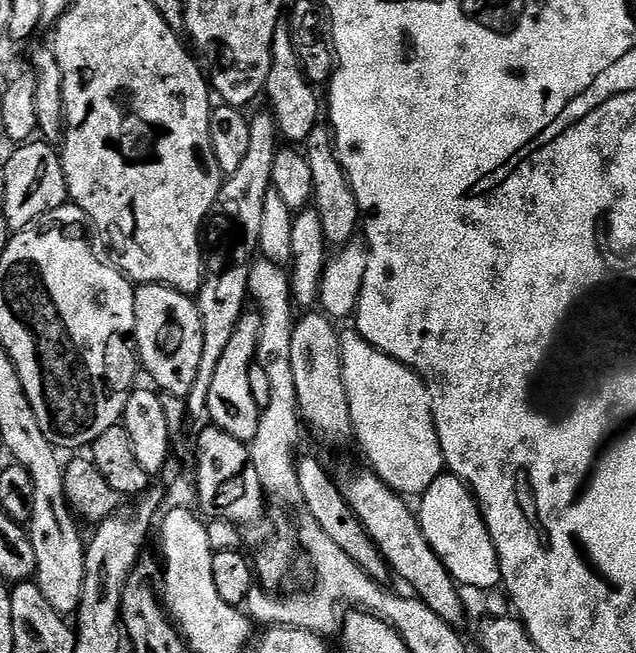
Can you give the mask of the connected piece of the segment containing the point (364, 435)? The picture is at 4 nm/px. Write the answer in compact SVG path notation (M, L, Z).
M349 330L343 333L344 375L354 380L354 436L364 440L364 456L369 460L371 471L391 486L393 492L405 498L420 498L424 491L445 471L444 455L440 449L440 439L436 433L436 423L432 417L432 403L428 397L428 387L417 372L398 362L392 356L377 350L360 337L359 332Z

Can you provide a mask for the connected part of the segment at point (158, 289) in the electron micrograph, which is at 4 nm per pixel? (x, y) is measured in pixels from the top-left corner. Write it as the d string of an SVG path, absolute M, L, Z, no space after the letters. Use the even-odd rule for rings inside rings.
M142 284L136 288L134 294L134 322L136 330L134 343L138 353L139 363L148 371L161 393L169 396L183 396L190 394L190 386L194 386L194 378L198 378L198 362L202 362L202 318L196 309L195 299L185 296L182 292L175 292L165 284Z

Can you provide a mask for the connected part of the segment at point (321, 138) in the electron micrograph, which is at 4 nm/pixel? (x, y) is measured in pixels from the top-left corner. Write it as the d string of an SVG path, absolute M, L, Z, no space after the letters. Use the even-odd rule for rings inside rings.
M318 126L310 130L310 138L302 151L310 162L310 175L314 178L312 198L314 207L318 210L318 218L322 218L322 230L326 234L329 245L343 246L353 243L355 234L362 224L360 207L354 198L354 190L350 186L348 176L344 173L342 162L336 156L336 141L331 127Z

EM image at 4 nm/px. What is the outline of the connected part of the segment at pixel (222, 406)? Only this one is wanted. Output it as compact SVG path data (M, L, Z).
M256 310L245 311L244 317L234 330L234 338L226 345L222 359L214 370L214 382L210 385L208 418L215 427L221 428L230 438L250 442L258 432L261 408L254 402L254 393L250 390L250 366L256 358L259 344L260 313Z

